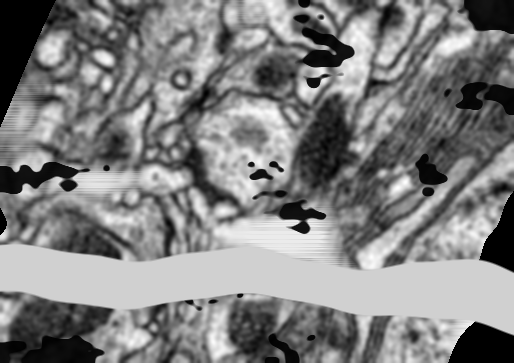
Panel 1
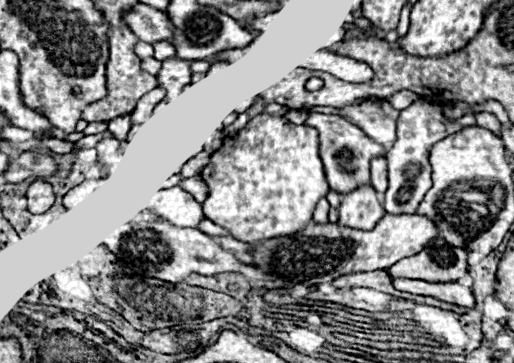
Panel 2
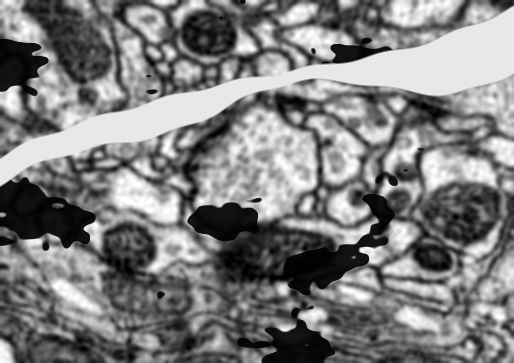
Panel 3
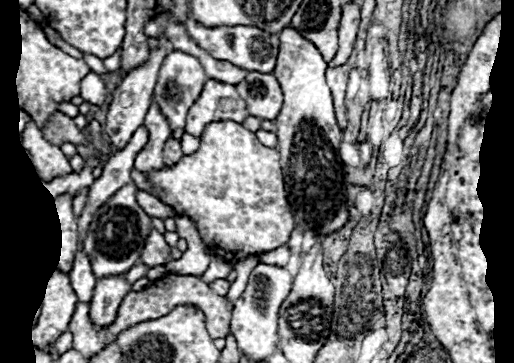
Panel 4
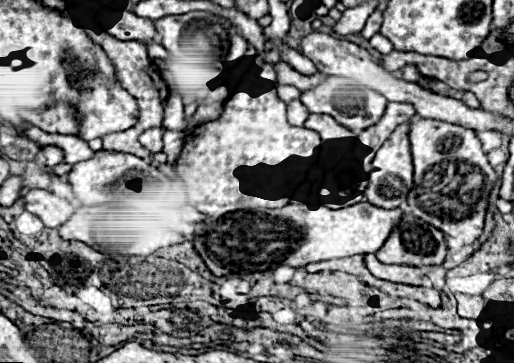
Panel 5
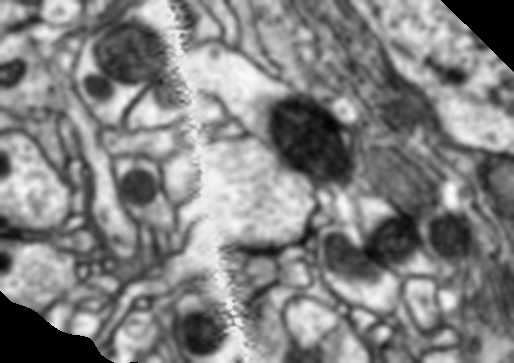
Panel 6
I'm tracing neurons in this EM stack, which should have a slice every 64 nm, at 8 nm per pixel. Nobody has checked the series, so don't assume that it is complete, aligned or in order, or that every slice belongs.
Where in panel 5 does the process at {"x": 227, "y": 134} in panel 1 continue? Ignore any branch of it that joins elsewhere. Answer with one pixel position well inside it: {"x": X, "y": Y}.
{"x": 251, "y": 158}

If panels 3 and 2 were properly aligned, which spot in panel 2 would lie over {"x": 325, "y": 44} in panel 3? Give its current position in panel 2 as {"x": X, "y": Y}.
{"x": 341, "y": 68}

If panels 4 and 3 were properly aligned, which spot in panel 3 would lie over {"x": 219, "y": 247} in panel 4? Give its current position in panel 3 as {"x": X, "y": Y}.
{"x": 196, "y": 158}

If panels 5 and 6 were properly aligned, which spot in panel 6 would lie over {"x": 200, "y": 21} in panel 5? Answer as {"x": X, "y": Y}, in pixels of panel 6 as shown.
{"x": 189, "y": 347}

